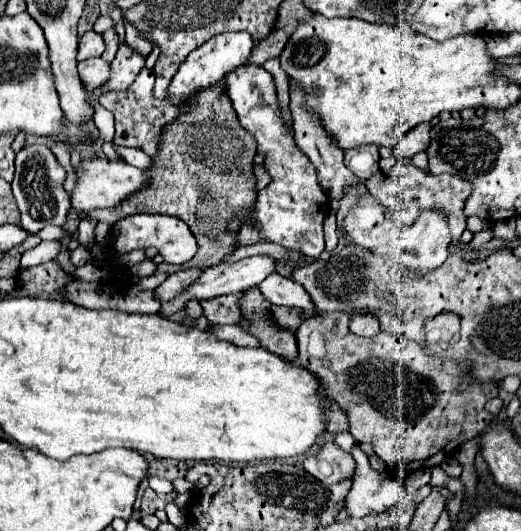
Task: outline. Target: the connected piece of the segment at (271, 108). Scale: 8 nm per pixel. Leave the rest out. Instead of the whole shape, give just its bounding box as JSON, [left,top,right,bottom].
[226,63,328,257]

